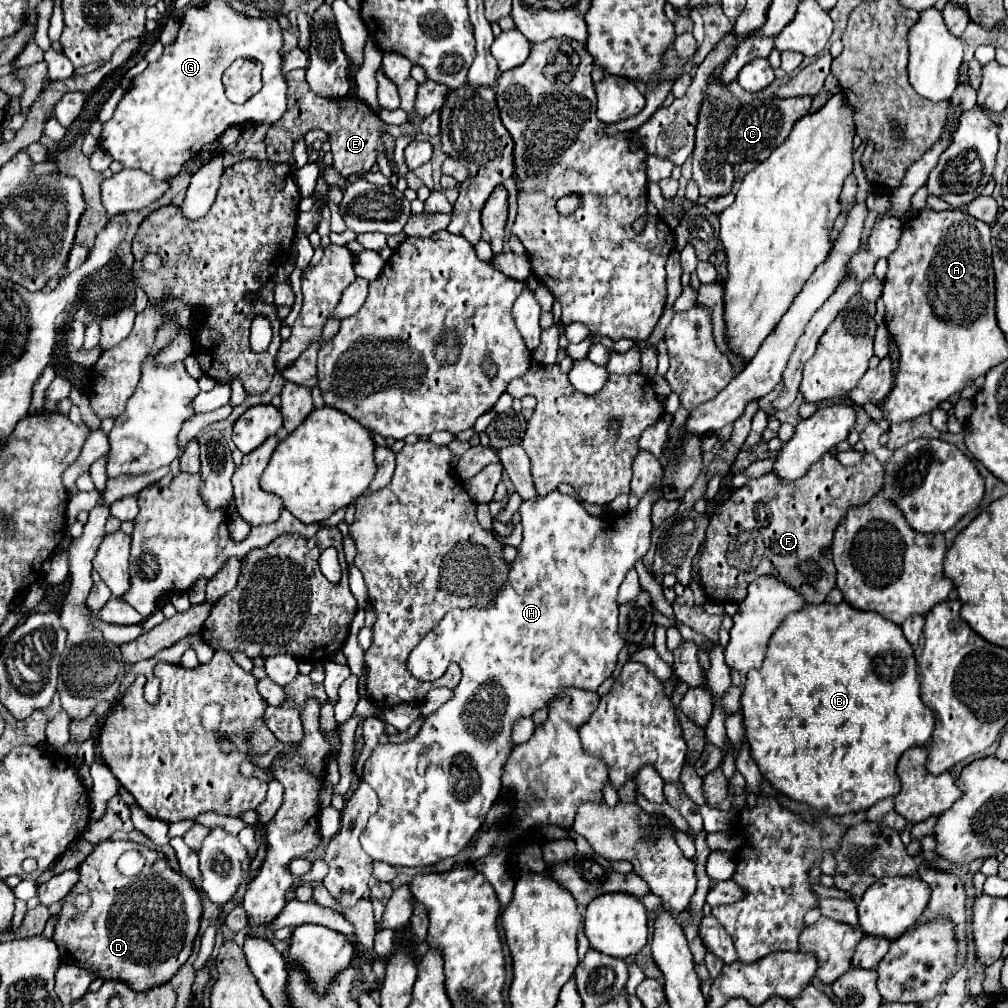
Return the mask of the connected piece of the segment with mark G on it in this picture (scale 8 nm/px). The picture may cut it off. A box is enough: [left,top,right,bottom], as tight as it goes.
[100,2,286,180]

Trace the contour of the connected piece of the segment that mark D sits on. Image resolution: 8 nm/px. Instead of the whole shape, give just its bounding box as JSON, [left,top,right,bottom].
[54,840,202,992]

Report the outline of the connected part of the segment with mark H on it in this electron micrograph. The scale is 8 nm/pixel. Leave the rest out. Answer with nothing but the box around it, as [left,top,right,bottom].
[360,480,662,866]

